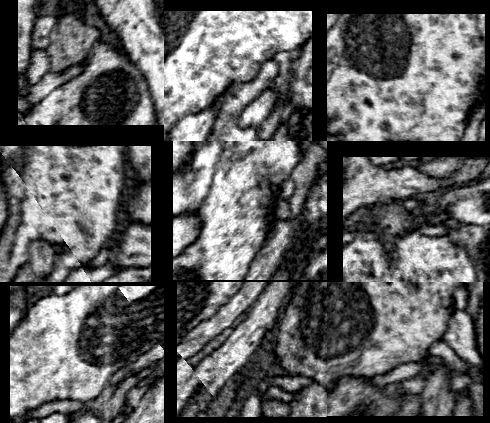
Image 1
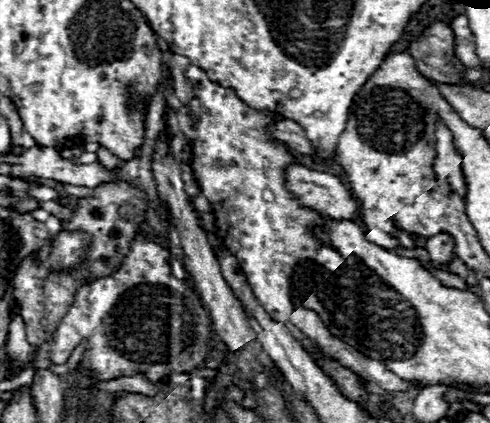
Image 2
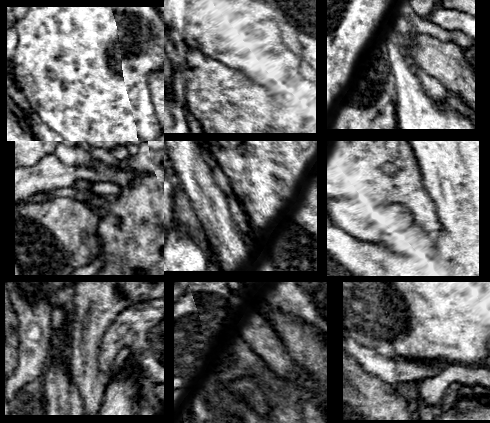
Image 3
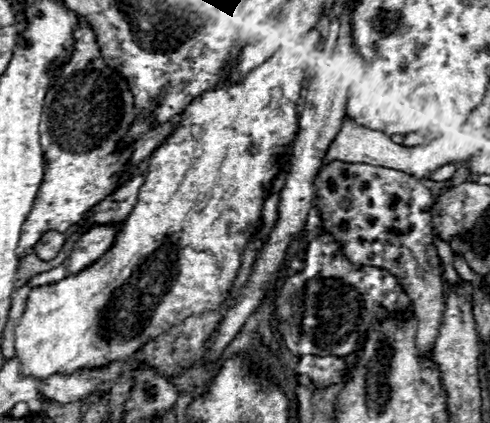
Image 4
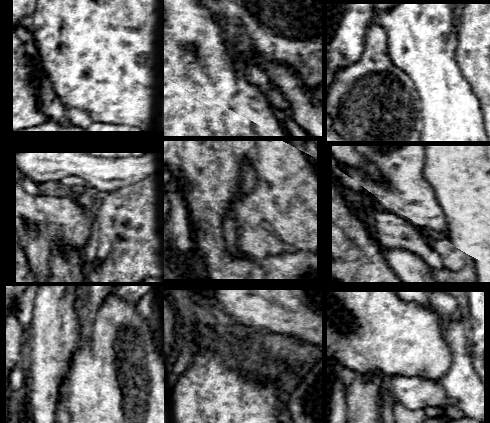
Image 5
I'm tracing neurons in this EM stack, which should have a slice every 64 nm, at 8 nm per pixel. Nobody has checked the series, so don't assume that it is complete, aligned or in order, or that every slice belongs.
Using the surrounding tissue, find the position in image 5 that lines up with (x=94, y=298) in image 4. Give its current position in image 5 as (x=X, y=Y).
(x=385, y=317)

